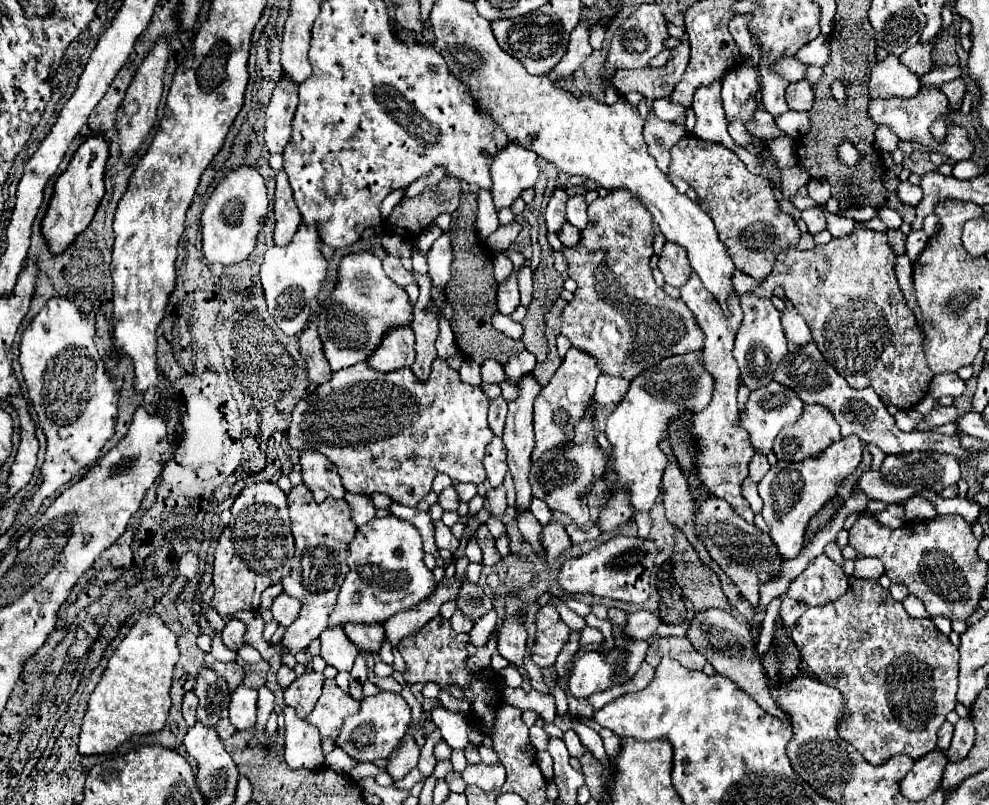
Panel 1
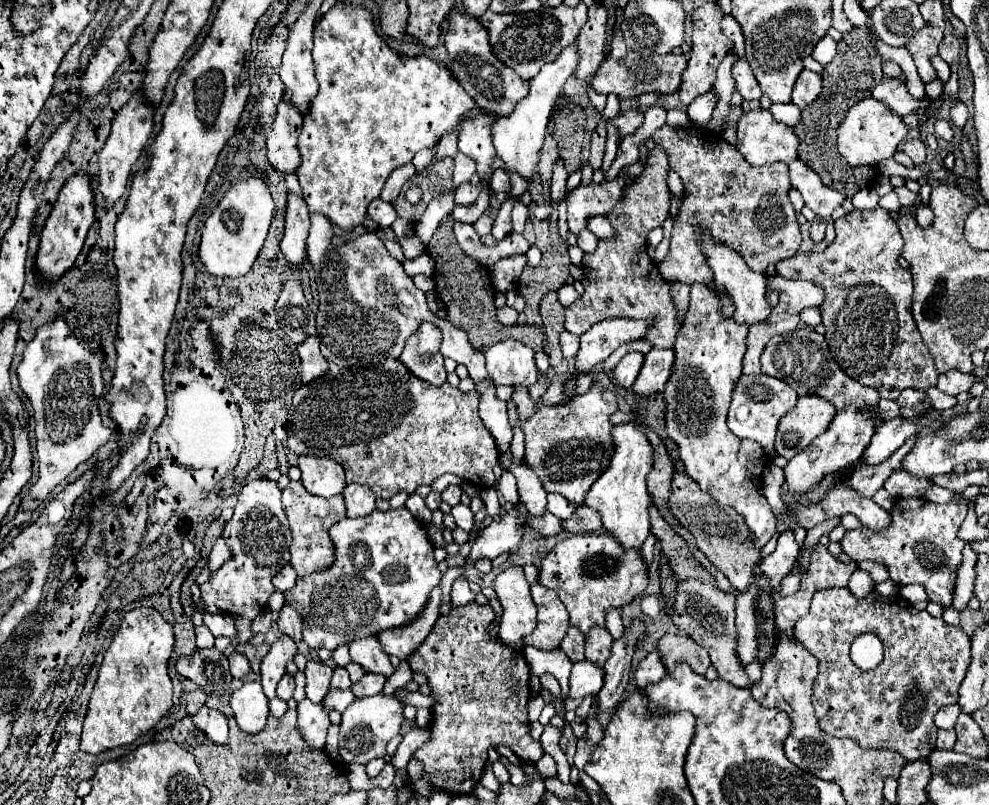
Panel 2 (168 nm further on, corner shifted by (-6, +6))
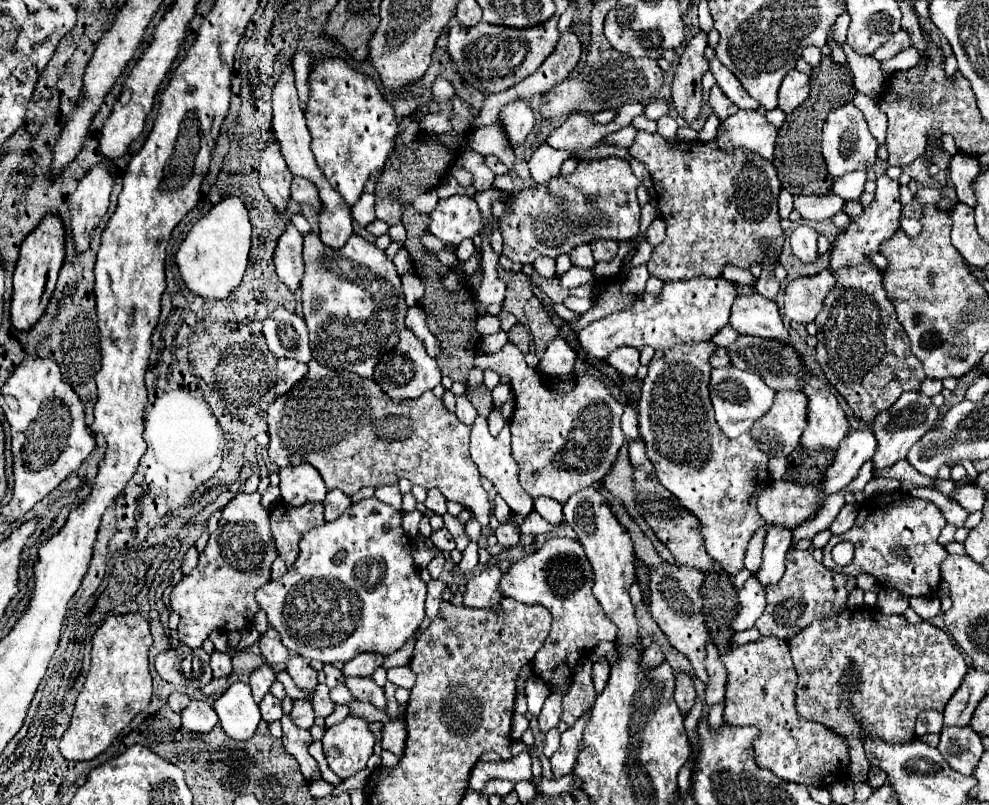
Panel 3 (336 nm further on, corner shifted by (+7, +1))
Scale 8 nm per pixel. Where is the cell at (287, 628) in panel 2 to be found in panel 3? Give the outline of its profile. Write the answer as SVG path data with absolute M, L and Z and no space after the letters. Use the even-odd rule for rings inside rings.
M272 626L260 636L258 646L260 646L260 652L262 652L264 660L270 662L272 666L278 666L278 664L286 664L288 662L288 650L280 642L280 634Z

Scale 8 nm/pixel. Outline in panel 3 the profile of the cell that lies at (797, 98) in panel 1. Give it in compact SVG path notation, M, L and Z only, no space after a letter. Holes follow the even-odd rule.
M792 70L784 76L780 92L778 92L778 108L786 114L798 108L806 98L810 90L810 78L798 70Z

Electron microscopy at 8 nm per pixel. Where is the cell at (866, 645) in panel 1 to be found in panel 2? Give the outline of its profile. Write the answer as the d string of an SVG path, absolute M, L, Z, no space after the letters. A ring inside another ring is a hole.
M821 589L813 595L809 615L799 619L793 631L805 649L819 661L819 675L813 683L813 709L819 727L827 735L849 737L871 749L883 747L897 751L907 763L929 755L937 737L933 717L941 707L957 703L959 685L971 665L971 641L961 627L947 625L943 619L931 617L927 611L917 611L899 595L885 599L873 591L869 597L857 599L849 589ZM861 633L875 633L885 647L881 665L871 671L859 669L849 657L849 647Z

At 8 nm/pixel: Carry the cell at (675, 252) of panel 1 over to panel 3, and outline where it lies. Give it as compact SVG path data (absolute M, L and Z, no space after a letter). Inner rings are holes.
M640 130L636 134L634 144L628 148L628 152L636 160L644 162L650 170L654 190L658 194L658 206L666 222L666 238L654 248L650 262L646 264L650 276L656 276L664 282L690 280L696 276L716 278L726 266L752 268L756 264L762 264L764 260L780 258L784 248L784 230L780 226L778 194L782 186L772 162L762 160L754 154L744 154L740 150L724 152L712 142L708 144L700 140L680 140L676 144L668 144L658 132L650 134L646 130Z

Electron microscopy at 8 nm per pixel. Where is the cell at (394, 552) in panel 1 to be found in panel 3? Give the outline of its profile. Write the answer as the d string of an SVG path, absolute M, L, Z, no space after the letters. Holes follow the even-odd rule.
M372 498L352 504L338 520L326 522L300 540L300 556L280 580L270 580L256 592L270 626L282 636L282 644L306 660L348 662L360 652L392 654L422 624L426 582L412 560L412 540L404 534L402 512Z

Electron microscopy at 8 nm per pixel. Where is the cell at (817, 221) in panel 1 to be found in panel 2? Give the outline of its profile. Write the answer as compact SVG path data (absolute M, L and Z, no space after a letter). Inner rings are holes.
M815 219L813 223L811 223L811 239L815 241L815 243L821 243L823 239L825 239L825 227L827 227L827 223L823 221L823 219Z

